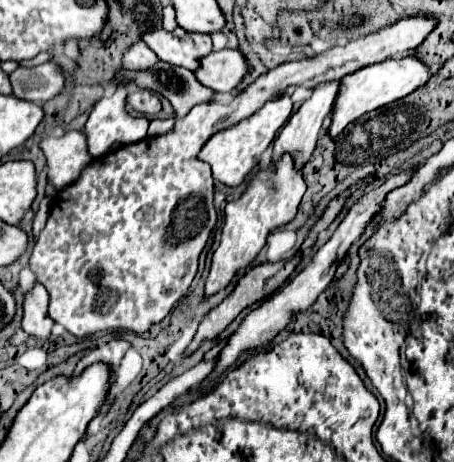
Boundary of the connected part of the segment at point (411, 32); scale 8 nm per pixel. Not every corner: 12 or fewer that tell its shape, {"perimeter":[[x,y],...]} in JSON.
{"perimeter":[[409,16],[87,164],[29,258],[79,338],[143,334],[217,222],[211,134],[413,50]]}

